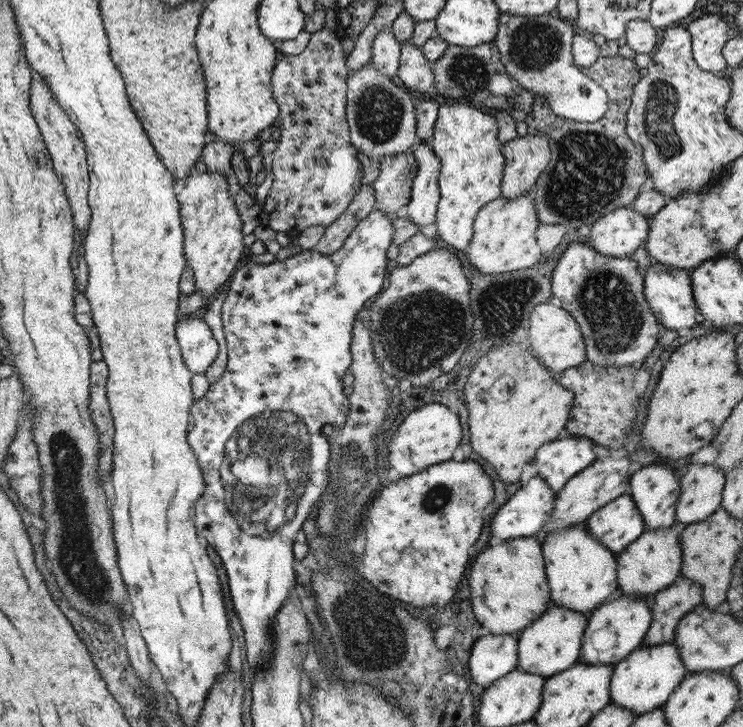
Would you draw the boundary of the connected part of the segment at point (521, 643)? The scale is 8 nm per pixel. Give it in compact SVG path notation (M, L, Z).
M553 604L517 634L517 666L525 672L548 676L560 673L580 658L580 638L587 624L587 615Z

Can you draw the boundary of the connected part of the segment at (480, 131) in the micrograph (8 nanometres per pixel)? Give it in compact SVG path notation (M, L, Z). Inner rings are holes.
M455 101L439 106L429 144L432 153L440 158L438 176L439 200L436 206L435 224L439 244L453 250L465 251L473 234L473 221L477 211L490 200L500 196L500 180L504 167L504 156L500 153L497 138L498 128L494 116L469 103Z

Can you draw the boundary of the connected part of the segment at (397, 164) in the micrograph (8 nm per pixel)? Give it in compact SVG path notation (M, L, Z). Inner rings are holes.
M410 150L379 158L377 178L372 182L375 211L383 211L392 220L397 218L395 212L408 203L417 167Z

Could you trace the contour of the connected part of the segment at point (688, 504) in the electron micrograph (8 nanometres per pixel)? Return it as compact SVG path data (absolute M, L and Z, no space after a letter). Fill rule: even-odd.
M707 464L689 467L680 476L680 495L675 505L676 522L686 525L705 520L722 501L724 474Z

